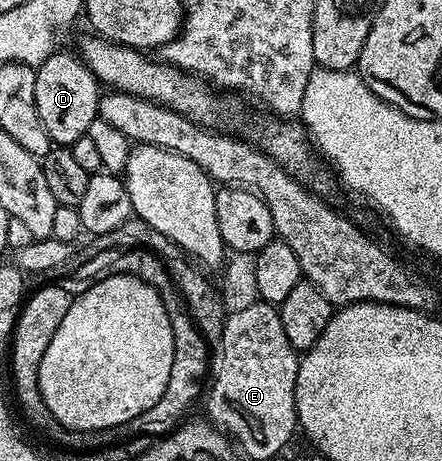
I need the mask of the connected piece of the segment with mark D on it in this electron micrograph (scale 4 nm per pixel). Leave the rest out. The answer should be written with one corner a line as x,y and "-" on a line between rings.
55,51
48,60
36,69
36,111
44,131
58,147
68,147
76,139
87,136
90,125
98,120
100,82
87,67
81,56

